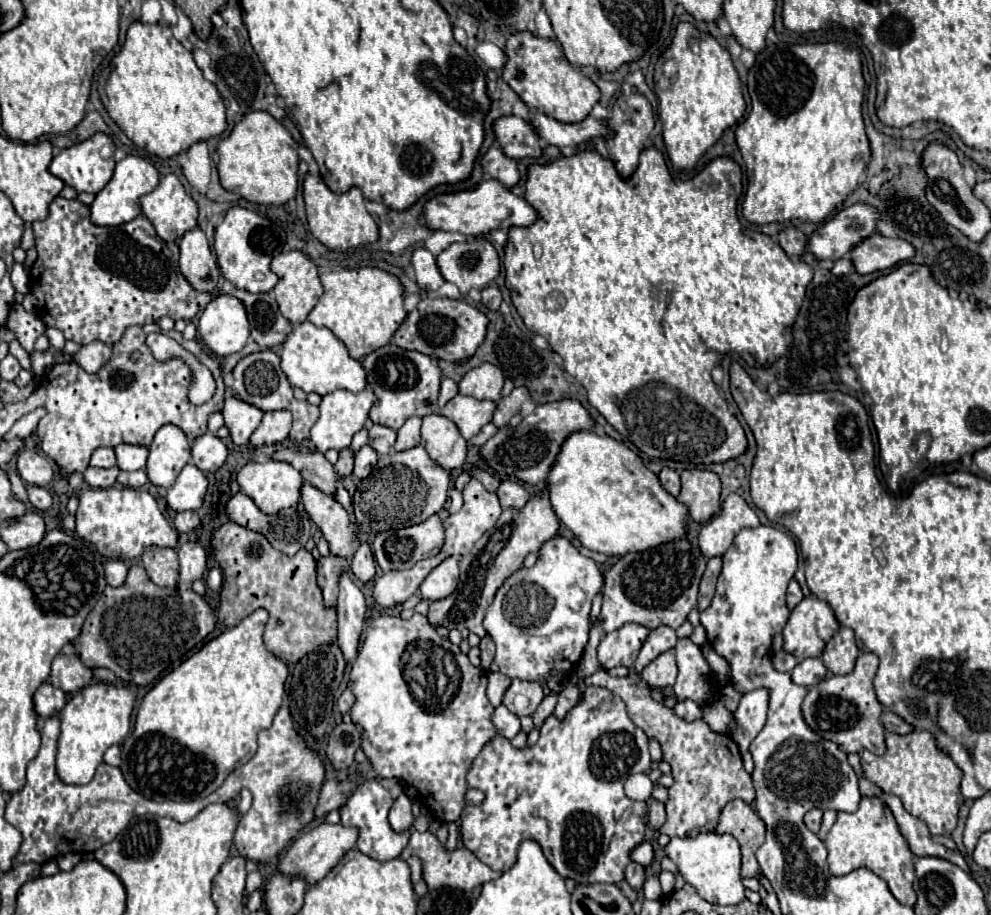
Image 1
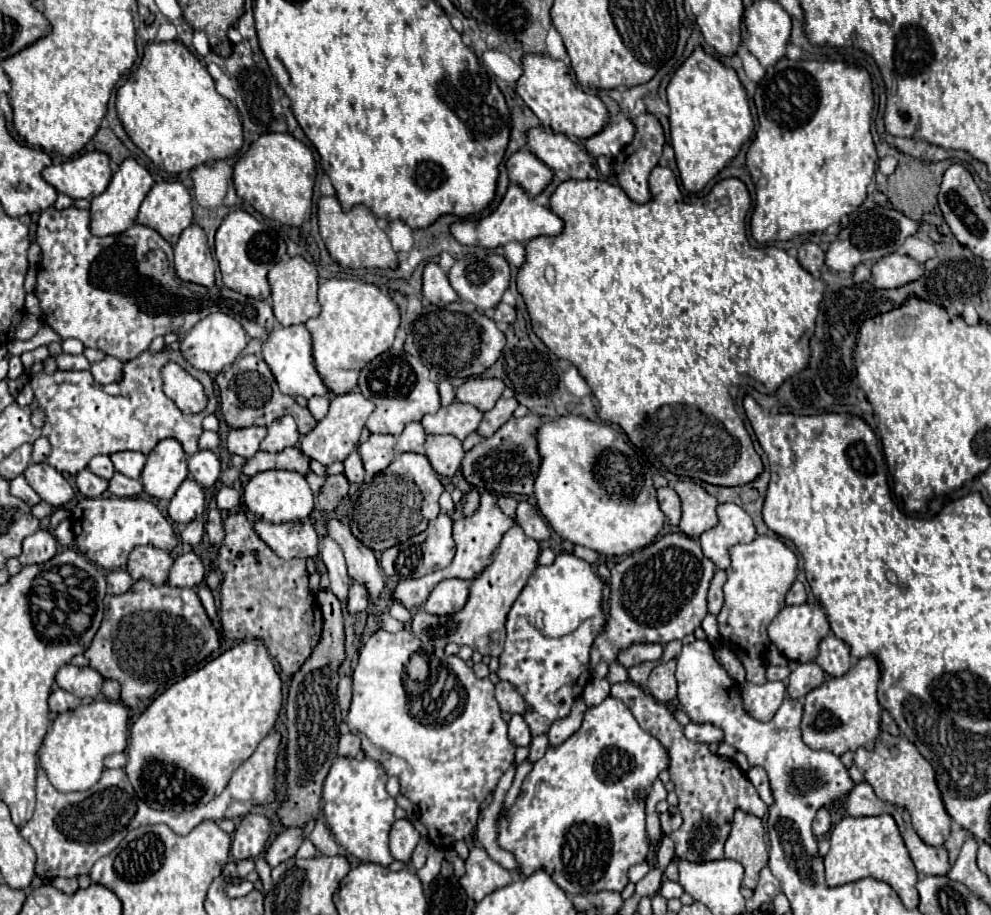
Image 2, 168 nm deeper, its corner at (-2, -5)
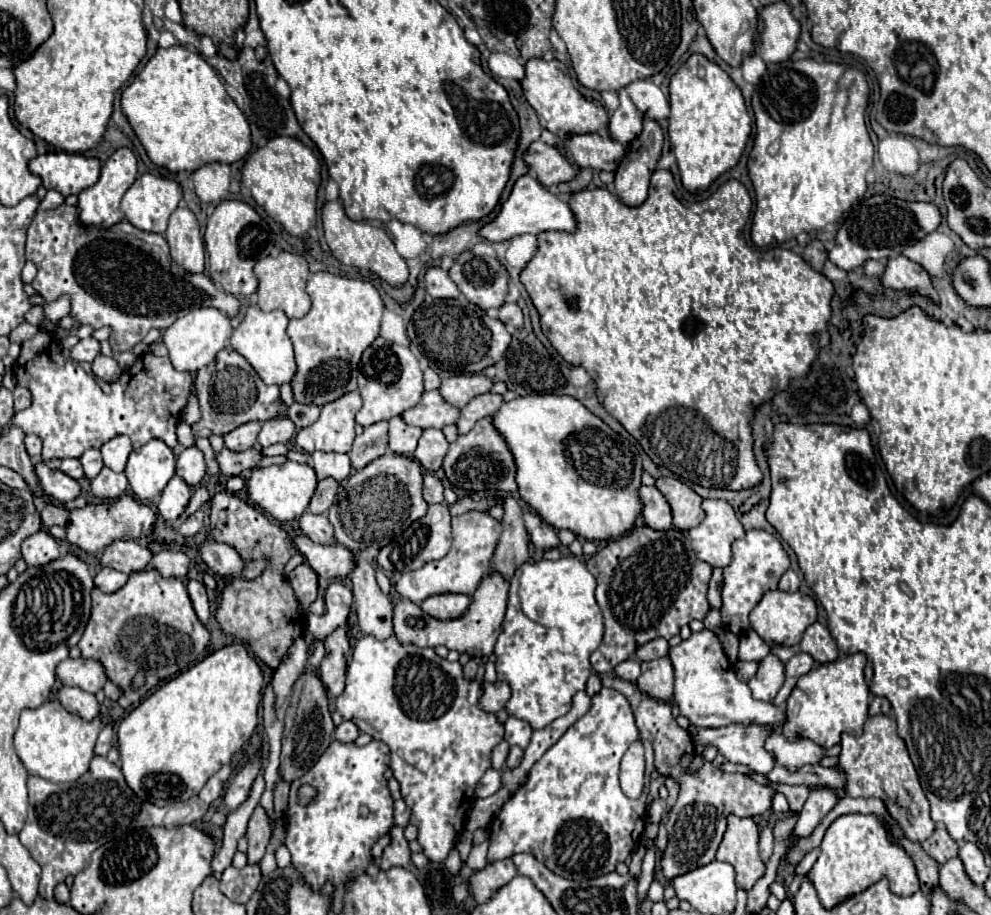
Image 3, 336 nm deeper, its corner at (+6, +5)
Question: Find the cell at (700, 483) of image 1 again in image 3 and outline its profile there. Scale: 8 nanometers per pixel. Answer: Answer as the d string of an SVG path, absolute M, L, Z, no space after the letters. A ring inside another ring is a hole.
M672 477L656 479L658 491L666 497L668 505L672 507L674 527L680 531L688 531L696 527L704 519L704 511L700 507L702 497L696 495L688 485Z

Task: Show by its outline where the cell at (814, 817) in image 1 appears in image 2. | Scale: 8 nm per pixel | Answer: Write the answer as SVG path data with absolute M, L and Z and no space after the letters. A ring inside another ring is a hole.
M820 809L818 813L816 813L816 817L814 817L814 821L812 821L812 833L816 835L816 837L820 837L820 835L826 835L828 831L830 831L830 811L828 809Z

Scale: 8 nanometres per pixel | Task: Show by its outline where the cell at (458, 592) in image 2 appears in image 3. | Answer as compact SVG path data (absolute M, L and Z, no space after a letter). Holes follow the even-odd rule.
M446 593L446 595L434 595L428 597L422 603L422 611L428 613L434 619L454 619L454 617L462 617L462 613L466 613L470 605L470 597L468 595L454 595L454 593Z

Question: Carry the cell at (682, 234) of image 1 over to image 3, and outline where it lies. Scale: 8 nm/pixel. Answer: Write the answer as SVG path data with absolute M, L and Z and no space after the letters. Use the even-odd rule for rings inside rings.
M656 169L652 175L648 199L636 209L624 205L608 189L586 189L574 193L570 199L570 207L578 221L576 233L562 233L562 231L542 233L538 237L536 257L526 265L526 269L520 275L520 281L524 283L532 303L540 313L542 331L550 339L552 347L570 365L580 365L588 371L598 391L606 395L604 409L614 419L618 419L634 439L640 441L642 449L658 467L666 467L678 477L702 487L742 491L760 485L762 471L754 459L754 451L752 451L754 439L752 439L750 423L760 405L770 403L776 393L786 391L786 385L790 385L794 377L804 377L806 373L810 373L810 365L814 363L814 357L818 357L818 349L830 343L828 321L830 321L830 301L834 295L834 285L792 251L756 249L744 241L742 231L744 225L748 223L752 201L746 187L736 179L726 181L718 189L718 193L714 193L710 199L684 207L672 193L672 173L664 169Z

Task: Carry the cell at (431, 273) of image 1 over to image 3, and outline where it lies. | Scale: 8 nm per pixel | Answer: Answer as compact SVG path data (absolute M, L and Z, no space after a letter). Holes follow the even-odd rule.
M432 267L426 271L426 291L434 299L456 299L460 295L450 275L440 267Z

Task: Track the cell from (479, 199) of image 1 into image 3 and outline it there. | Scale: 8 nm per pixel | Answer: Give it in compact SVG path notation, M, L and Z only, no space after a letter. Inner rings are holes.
M524 175L514 183L514 189L510 193L510 197L506 199L506 203L502 205L500 215L482 227L480 235L488 241L508 241L512 237L524 235L524 233L544 233L544 231L566 231L566 233L574 233L576 231L576 219L574 213L568 205L568 201L560 199L558 195L550 193L544 185L540 185L538 179Z

